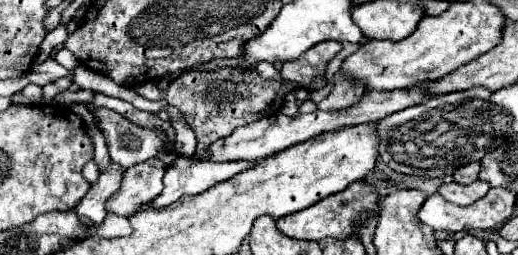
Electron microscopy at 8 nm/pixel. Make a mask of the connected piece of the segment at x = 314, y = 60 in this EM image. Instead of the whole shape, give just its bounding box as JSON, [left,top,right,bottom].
[282,43,342,91]

